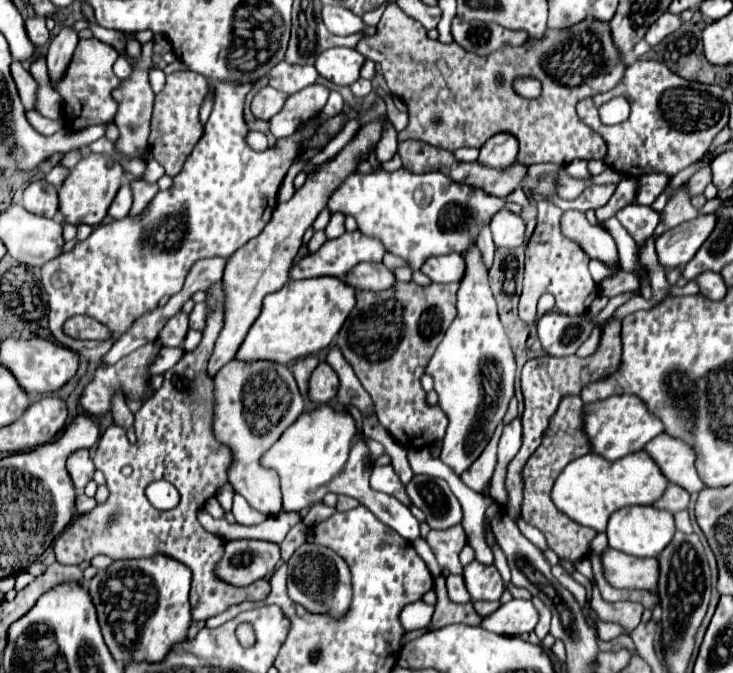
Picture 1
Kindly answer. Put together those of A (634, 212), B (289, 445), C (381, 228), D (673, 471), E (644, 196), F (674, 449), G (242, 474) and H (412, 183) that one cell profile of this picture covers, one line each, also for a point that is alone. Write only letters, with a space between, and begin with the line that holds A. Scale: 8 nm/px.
A
B
C H
D F
E
G

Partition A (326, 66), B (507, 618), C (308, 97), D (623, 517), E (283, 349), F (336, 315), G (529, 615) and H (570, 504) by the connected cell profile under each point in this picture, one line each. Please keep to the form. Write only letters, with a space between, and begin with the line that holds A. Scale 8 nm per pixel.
A
B G
C
D
E F
H

